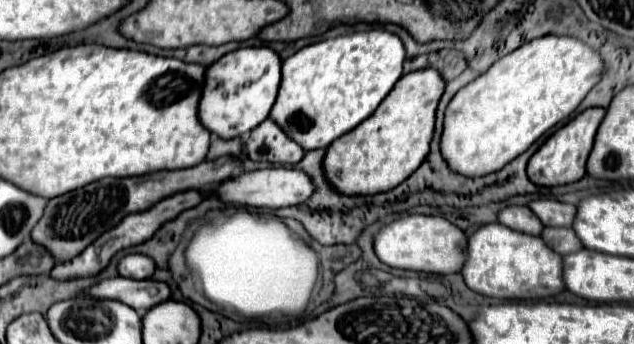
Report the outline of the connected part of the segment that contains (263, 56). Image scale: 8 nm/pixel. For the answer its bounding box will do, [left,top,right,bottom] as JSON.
[198,46,280,140]

